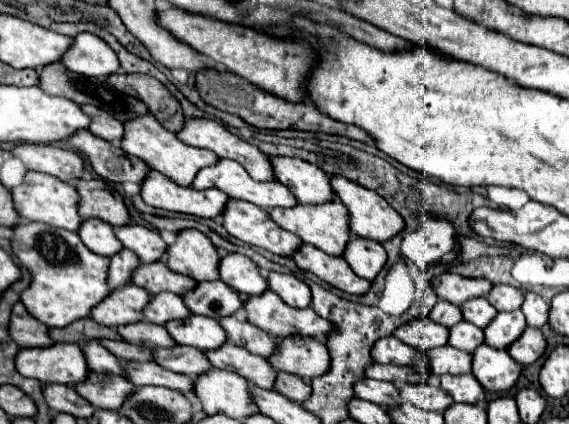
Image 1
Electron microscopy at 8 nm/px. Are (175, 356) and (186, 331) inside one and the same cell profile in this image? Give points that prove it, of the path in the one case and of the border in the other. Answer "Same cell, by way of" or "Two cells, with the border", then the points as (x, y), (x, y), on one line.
Two cells, with the border (177, 344), (185, 345), (188, 347), (195, 347), (196, 349), (205, 352)

